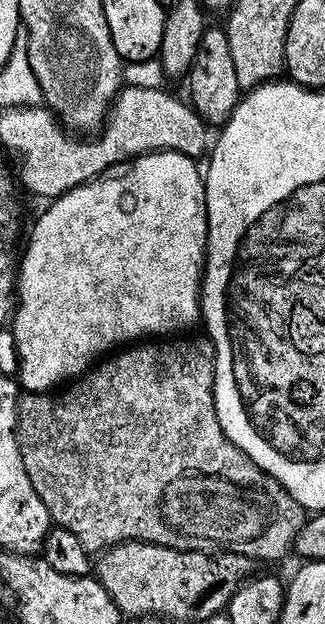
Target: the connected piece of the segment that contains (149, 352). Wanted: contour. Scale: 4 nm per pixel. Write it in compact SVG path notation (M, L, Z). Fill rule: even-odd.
M203 333L191 335L188 339L179 338L183 337L167 337L162 341L139 341L134 345L124 346L100 358L94 366L84 371L74 381L68 382L58 392L60 395L56 399L51 393L24 394L19 401L18 432L29 481L33 481L41 501L45 501L45 509L49 509L52 524L69 529L69 533L73 533L73 537L77 537L77 541L81 541L81 545L85 545L85 549L92 553L102 553L119 543L133 542L152 543L162 547L172 547L178 551L241 553L256 561L279 559L286 551L290 552L294 548L297 533L305 522L305 508L278 481L266 475L257 465L253 465L253 461L249 461L249 457L241 453L241 449L237 449L237 445L233 445L229 437L225 437L225 429L221 429L221 421L217 421L217 409L215 408L215 346L213 341ZM54 415L56 421L59 422L59 447L54 447L54 429L43 424L46 419L51 419Z

